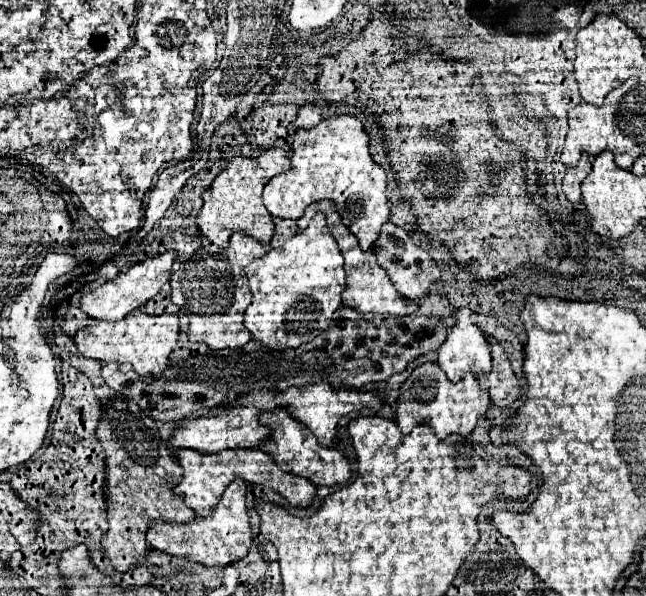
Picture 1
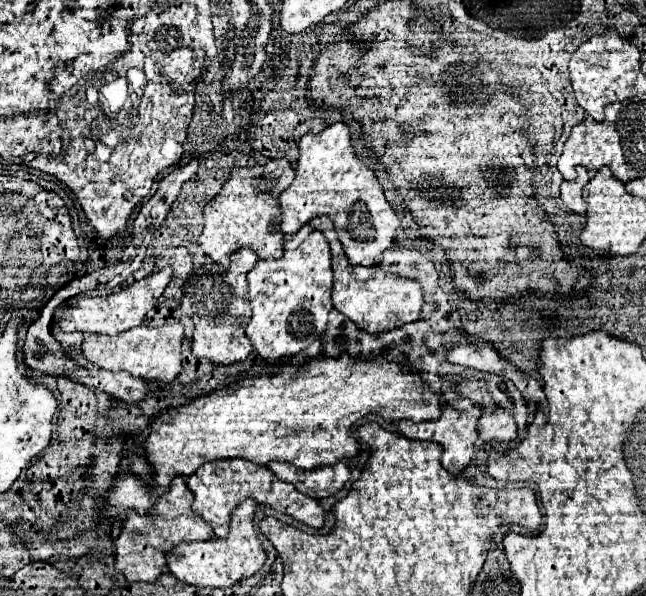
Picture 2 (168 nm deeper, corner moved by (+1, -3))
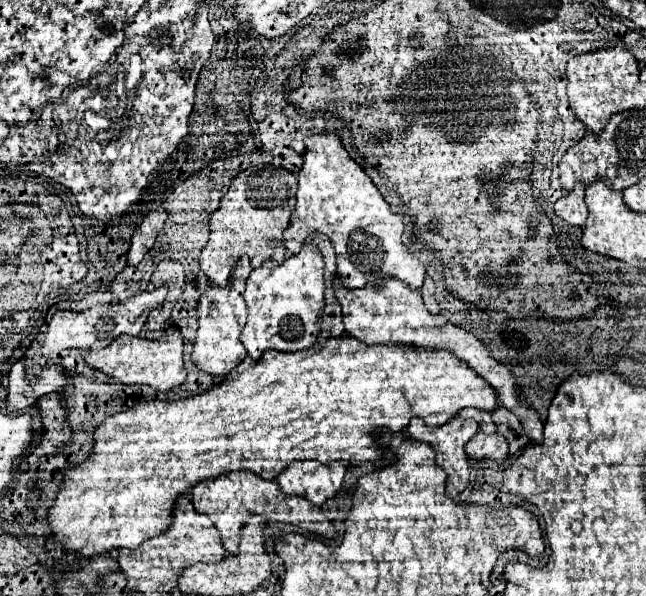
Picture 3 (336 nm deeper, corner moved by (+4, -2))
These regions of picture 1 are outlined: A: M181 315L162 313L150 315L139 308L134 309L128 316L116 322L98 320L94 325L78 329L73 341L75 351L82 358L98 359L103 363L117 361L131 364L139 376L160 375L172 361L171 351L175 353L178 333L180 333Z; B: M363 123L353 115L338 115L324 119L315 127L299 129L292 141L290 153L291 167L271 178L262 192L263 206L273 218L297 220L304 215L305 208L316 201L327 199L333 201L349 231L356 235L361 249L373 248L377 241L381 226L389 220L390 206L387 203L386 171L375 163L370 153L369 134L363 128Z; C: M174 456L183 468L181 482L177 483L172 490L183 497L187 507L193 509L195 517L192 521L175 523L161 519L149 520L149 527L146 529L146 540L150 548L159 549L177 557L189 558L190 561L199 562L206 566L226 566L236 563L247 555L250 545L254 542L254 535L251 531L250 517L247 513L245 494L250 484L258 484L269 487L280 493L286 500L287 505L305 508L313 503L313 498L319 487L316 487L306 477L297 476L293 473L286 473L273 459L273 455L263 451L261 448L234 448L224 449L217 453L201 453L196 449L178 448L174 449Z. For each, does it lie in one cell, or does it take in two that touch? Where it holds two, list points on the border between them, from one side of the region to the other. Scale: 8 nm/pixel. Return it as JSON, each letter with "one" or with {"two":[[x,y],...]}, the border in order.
{"A":"one","B":"one","C":{"two":[[249,484],[245,480],[235,478],[224,488],[207,515],[196,514]]}}

